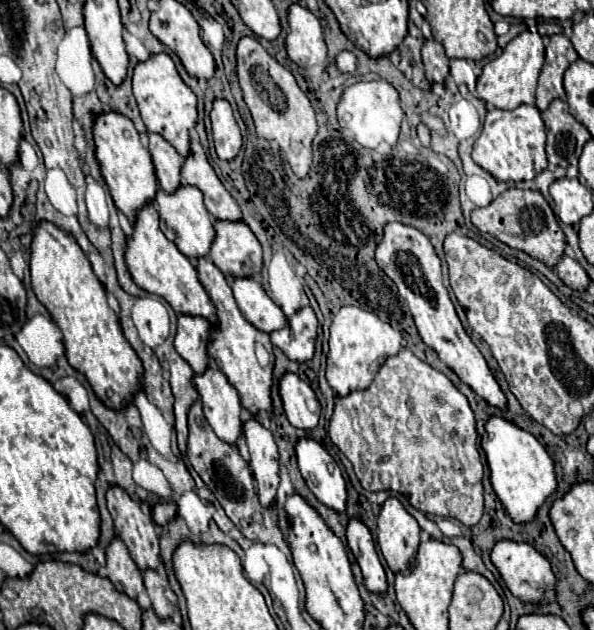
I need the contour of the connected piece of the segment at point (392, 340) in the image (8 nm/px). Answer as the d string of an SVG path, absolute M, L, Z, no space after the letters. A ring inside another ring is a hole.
M345 305L339 309L331 323L329 335L329 353L327 353L327 369L325 379L331 385L333 393L345 397L353 391L363 391L375 379L379 367L393 355L403 349L403 337L389 323L381 321L377 315L363 311L353 305Z

